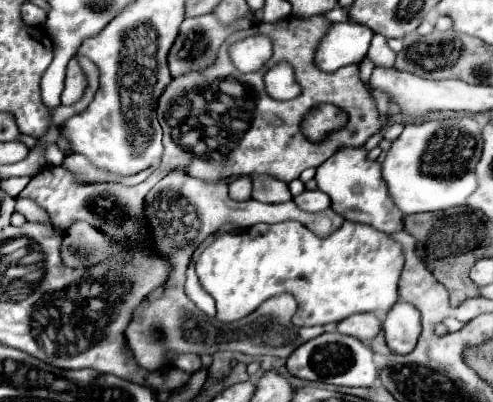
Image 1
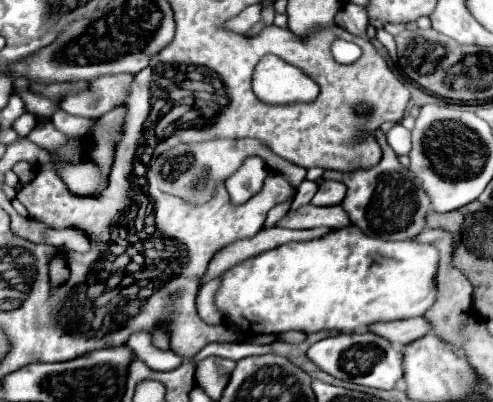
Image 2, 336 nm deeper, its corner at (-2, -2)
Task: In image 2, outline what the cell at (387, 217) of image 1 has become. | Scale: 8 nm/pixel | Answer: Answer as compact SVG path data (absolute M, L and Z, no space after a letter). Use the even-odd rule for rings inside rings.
M378 131L378 143L382 147L382 159L378 165L370 169L356 169L352 173L324 173L324 179L336 179L346 183L348 193L342 201L344 211L348 213L350 221L358 225L366 235L390 239L390 241L404 241L414 239L426 227L426 213L430 211L430 199L422 189L420 179L406 169L392 147L386 143L382 131Z

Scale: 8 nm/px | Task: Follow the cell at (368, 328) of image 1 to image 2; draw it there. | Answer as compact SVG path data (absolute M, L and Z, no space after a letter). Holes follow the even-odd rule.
M412 317L402 321L386 321L386 323L374 323L372 333L384 335L384 339L390 339L396 343L396 347L404 347L428 333L432 333L432 325L426 317Z

